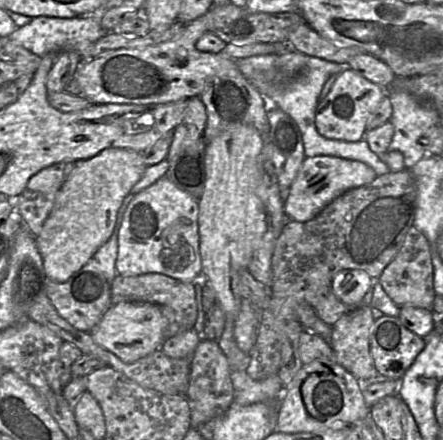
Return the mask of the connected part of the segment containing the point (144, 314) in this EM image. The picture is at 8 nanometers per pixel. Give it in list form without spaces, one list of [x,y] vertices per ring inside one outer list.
[[[120,302],[104,314],[90,334],[99,346],[113,353],[123,362],[133,363],[161,347],[165,340],[166,330],[172,321],[173,311],[166,306],[148,302]]]

